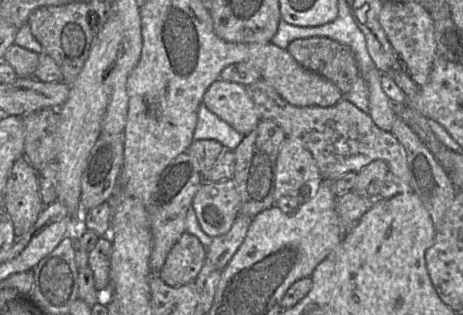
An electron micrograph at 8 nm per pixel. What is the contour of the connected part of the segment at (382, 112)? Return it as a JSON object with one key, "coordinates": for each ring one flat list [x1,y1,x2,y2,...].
{"coordinates":[[376,67,363,76,368,87,368,114,373,123,384,131,391,131,395,118,394,104,381,87,381,73]]}

